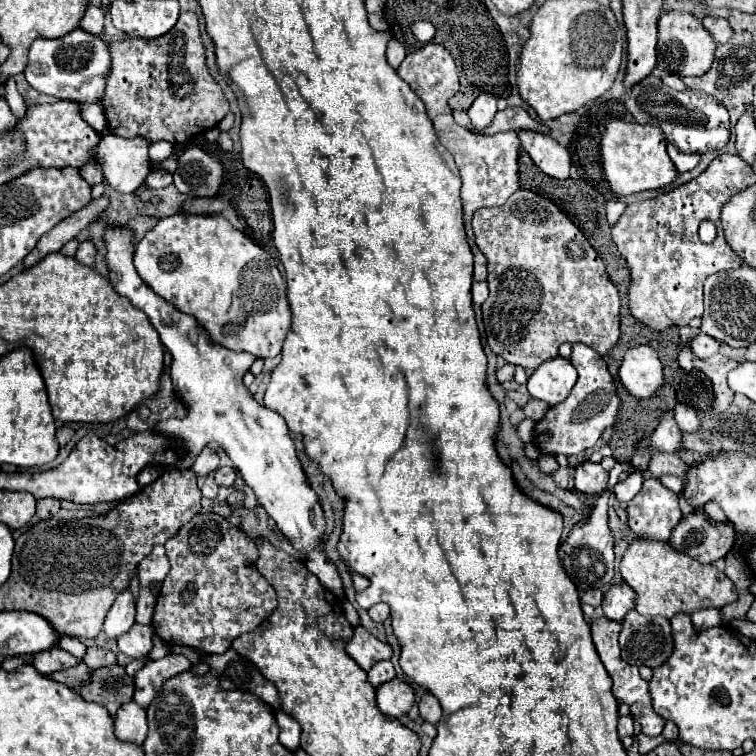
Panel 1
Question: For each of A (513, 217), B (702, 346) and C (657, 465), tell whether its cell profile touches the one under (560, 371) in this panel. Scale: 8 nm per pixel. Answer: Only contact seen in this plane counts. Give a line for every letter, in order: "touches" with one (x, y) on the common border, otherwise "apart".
A: touches (545, 361)
B: apart
C: apart

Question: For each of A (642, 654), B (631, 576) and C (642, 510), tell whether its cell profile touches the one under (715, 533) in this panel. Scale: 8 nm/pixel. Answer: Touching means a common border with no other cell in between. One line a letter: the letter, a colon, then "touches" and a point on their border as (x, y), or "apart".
A: apart
B: touches (687, 555)
C: touches (674, 528)

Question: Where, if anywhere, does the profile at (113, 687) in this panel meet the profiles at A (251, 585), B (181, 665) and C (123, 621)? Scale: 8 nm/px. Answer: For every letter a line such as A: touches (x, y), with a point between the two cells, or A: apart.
A: apart
B: touches (134, 689)
C: apart

